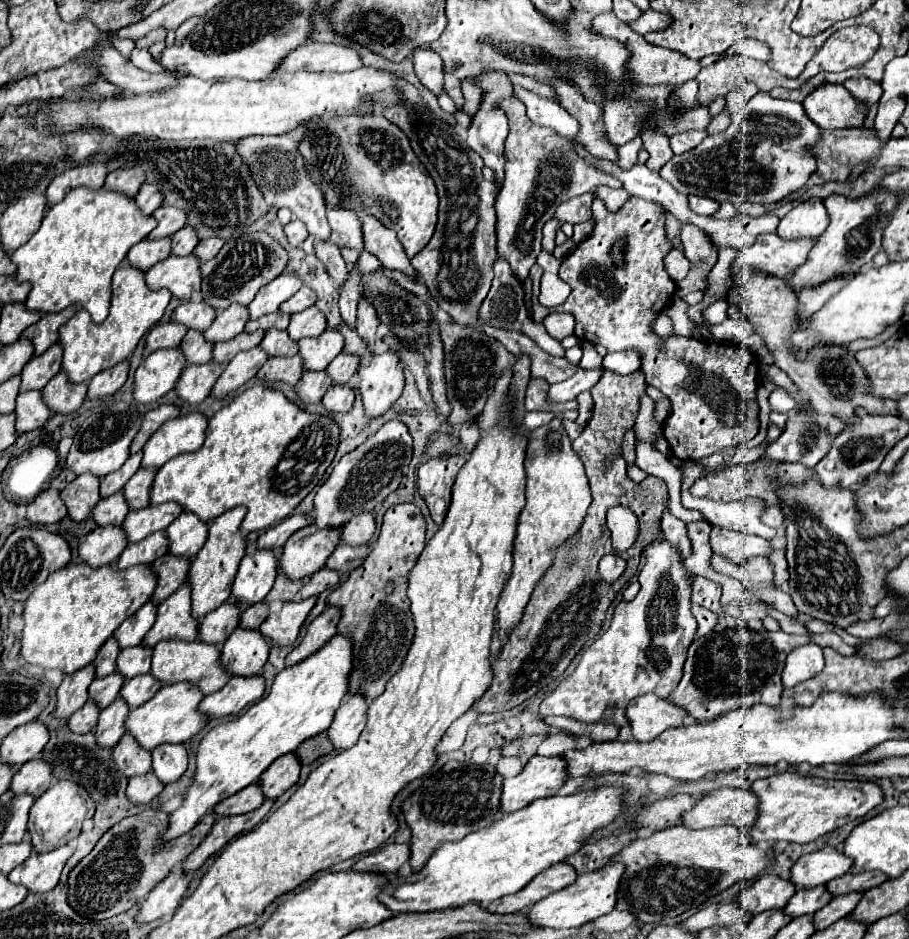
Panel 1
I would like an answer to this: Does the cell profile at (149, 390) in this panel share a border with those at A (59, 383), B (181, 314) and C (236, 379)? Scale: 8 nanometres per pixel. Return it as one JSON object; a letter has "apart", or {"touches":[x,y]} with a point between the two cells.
{"A":"apart","B":"apart","C":"apart"}

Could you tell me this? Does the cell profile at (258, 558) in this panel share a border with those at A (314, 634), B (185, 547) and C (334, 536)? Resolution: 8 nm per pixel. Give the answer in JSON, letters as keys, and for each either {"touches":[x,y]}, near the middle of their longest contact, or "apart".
{"A":"apart","B":"apart","C":{"touches":[278,564]}}

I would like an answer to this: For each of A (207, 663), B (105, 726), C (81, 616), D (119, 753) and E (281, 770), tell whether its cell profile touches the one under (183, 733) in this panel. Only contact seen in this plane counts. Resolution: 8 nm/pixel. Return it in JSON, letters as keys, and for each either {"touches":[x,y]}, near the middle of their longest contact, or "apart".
{"A":{"touches":[188,682]},"B":{"touches":[125,721]},"C":"apart","D":{"touches":[138,742]},"E":"apart"}

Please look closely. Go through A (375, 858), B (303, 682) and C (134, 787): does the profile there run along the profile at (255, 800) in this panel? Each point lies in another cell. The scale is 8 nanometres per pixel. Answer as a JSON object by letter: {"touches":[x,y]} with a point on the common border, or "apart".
{"A":"apart","B":{"touches":[232,794]},"C":"apart"}

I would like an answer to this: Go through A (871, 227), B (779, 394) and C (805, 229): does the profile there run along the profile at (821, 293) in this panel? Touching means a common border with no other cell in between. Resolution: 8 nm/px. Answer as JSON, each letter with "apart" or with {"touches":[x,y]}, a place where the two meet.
{"A":{"touches":[824,282]},"B":"apart","C":"apart"}

